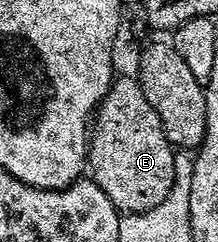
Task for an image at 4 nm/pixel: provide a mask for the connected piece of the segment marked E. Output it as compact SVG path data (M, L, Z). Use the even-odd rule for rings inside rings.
M117 78L108 90L108 96L100 102L98 114L90 127L90 150L86 160L90 168L91 178L110 197L116 210L129 215L137 215L143 211L154 209L154 205L162 205L170 193L176 180L176 155L174 147L164 135L162 121L154 106L150 105L140 84L135 78Z

